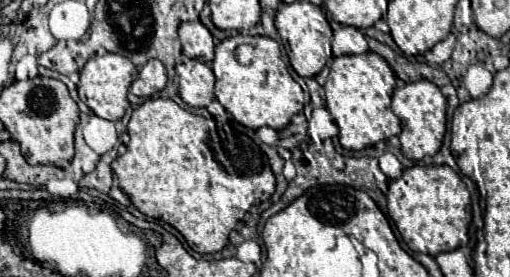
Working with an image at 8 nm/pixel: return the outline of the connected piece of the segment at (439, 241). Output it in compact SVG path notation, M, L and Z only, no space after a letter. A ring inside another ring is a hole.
M415 165L405 169L397 181L389 183L387 207L389 217L395 221L401 239L411 251L435 257L443 251L453 251L469 242L471 197L459 175L447 165Z

